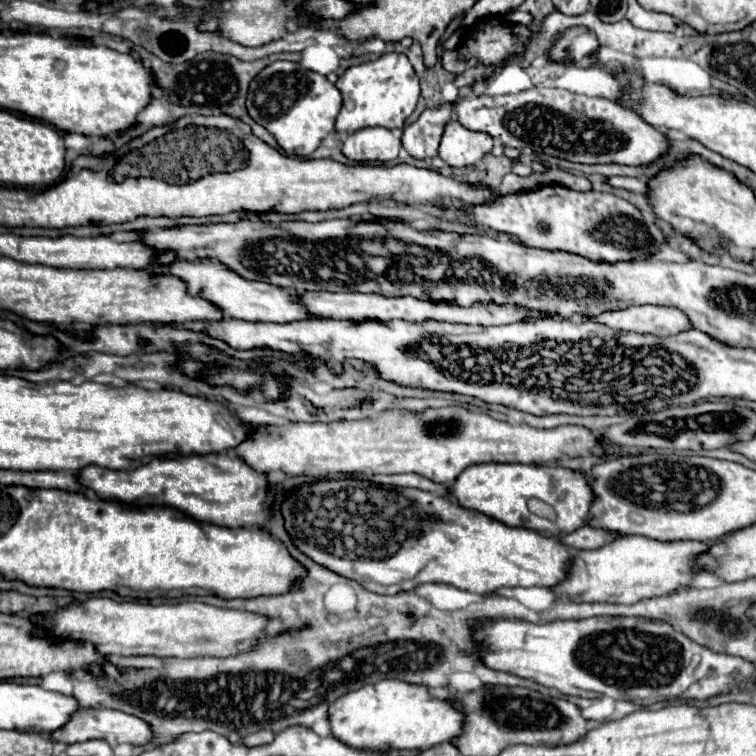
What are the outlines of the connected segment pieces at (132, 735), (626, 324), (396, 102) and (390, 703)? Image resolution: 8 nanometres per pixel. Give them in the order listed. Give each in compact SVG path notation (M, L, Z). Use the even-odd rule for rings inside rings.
M78 706L72 714L72 718L68 720L68 724L58 728L56 732L50 732L50 738L56 740L56 742L62 742L62 744L74 744L74 742L86 742L86 740L92 740L92 738L100 738L100 740L106 740L110 746L116 746L116 744L122 744L122 742L132 744L132 746L142 746L152 738L152 730L144 720L140 720L136 716L130 716L126 712L120 712L120 710L102 710L102 708L93 707L80 708Z
M652 304L602 312L598 316L586 316L586 320L610 326L612 330L620 330L620 332L654 334L658 338L666 338L692 328L688 316L678 308L652 306Z
M384 54L374 62L352 66L338 78L336 88L342 92L344 104L336 118L338 132L354 132L368 126L402 130L404 120L414 112L420 96L420 80L404 54Z
M400 680L366 684L356 692L340 696L328 708L332 736L360 750L426 750L448 742L462 732L462 714L448 702L436 700L426 686Z

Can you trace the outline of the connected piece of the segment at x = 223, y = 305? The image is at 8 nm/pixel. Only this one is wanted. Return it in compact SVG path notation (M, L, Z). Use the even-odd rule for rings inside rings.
M178 260L170 266L150 266L152 272L156 274L174 274L190 284L190 290L194 294L202 294L210 302L214 302L222 312L226 320L238 318L238 320L248 320L248 322L276 322L276 324L286 324L286 322L300 322L300 320L312 320L316 318L308 308L304 308L300 300L300 292L292 292L288 288L280 288L268 282L260 280L244 280L240 274L232 272L230 268L224 268L220 262L188 262L188 260Z

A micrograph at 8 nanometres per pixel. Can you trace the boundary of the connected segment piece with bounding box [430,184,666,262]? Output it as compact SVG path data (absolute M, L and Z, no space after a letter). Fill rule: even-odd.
M550 184L538 190L520 192L520 194L506 194L496 196L490 202L484 204L470 204L464 208L436 208L432 210L440 212L448 222L460 222L460 224L472 224L476 228L488 228L502 234L510 234L518 244L524 246L536 246L536 248L548 248L548 250L564 250L570 254L584 256L594 262L620 262L620 260L634 260L640 256L652 256L660 244L666 242L666 234L658 224L646 224L640 210L632 206L628 200L622 200L614 194L604 192L576 192L560 184ZM546 222L548 232L538 232L536 224Z

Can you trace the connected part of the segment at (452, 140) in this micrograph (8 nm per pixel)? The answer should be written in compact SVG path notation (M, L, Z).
M452 120L446 124L440 140L440 158L454 168L466 168L492 152L492 144L494 140L486 132L466 130L460 122Z

